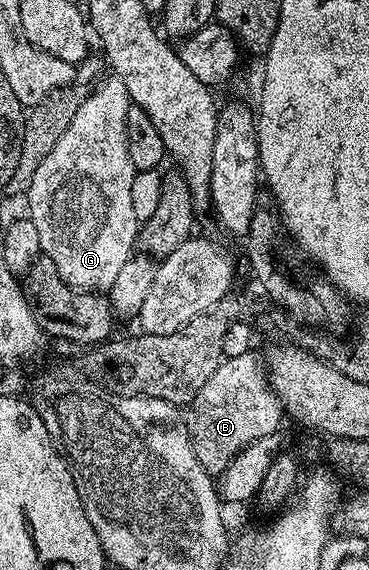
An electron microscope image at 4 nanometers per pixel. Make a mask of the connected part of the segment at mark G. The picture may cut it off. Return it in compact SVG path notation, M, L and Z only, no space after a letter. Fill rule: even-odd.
M114 74L105 76L88 91L77 114L73 114L73 122L69 122L69 130L65 130L65 134L57 138L57 146L45 154L25 193L27 208L31 211L28 212L29 218L33 226L37 226L37 234L41 238L40 253L53 258L57 274L61 274L69 287L100 294L113 286L117 273L136 251L141 227L132 201L136 170L133 162L129 162L129 142L125 142L125 114L129 114L131 105L129 90L125 90L125 82L121 82L121 78Z

